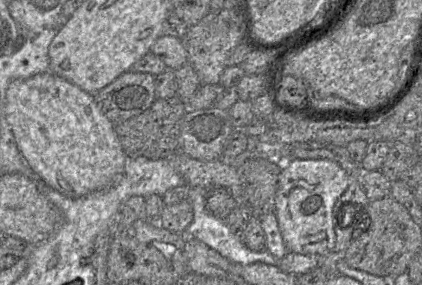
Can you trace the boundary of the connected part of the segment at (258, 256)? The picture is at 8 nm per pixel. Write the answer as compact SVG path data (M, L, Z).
M189 187L188 201L193 208L193 220L184 234L203 242L228 260L243 265L262 262L278 266L278 260L267 250L252 251L234 235L224 220L213 216L206 208L206 191Z

